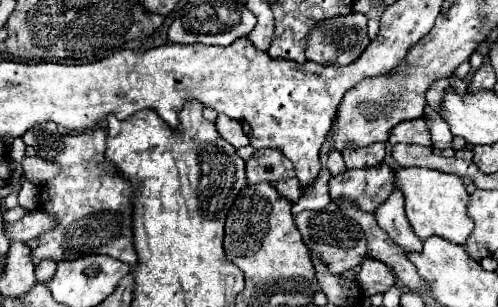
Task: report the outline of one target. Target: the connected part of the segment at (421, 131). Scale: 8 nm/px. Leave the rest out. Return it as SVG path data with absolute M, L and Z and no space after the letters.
M420 118L420 120L410 120L404 124L398 124L390 136L390 144L394 144L394 142L432 146L432 136L430 136L430 128L428 128L426 120Z

